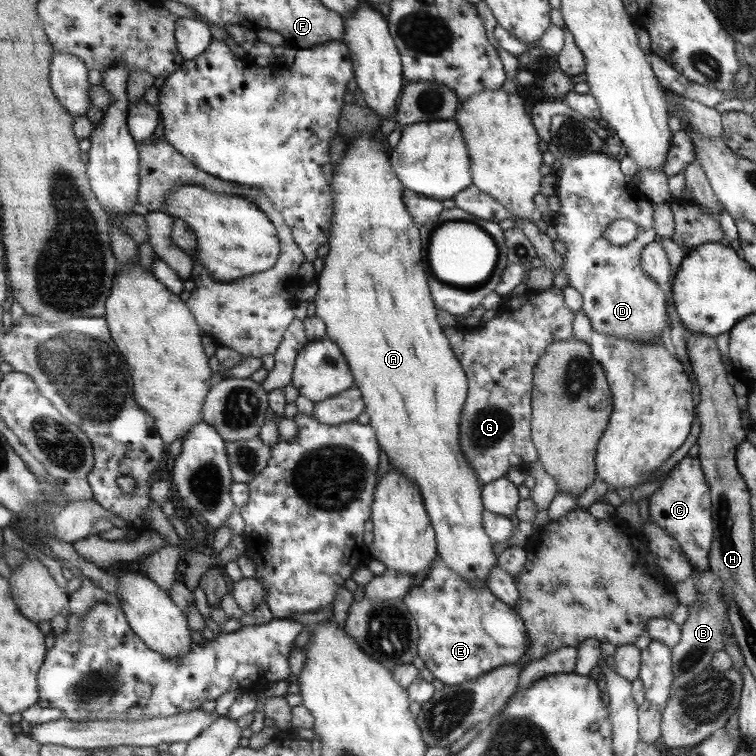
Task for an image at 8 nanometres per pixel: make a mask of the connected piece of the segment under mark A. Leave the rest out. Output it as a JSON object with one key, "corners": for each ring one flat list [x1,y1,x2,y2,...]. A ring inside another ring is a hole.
{"corners":[[359,133,357,137,346,140,346,148,343,157,339,160,337,167,333,169,332,194,333,194,333,220,332,234,329,235,327,243,328,250,323,257,323,269,316,275,317,292,314,296,314,316,323,322,326,329,326,339,333,341,340,347,340,352,347,361,349,369,352,370,354,386,360,389,364,401,364,412,369,416,369,426,376,430,377,441,380,442,381,450,387,456,387,462,395,469,407,475,409,479,420,489,423,497,424,507,427,509,428,519,432,520,433,528,436,529,437,556,441,562,448,565,448,568,461,576,469,585,473,587,487,587,488,573,497,566,497,555,492,551,492,539,488,536,484,528,484,504,482,485,477,480,476,470,467,460,463,458,458,445,458,427,461,416,461,409,467,398,468,378,463,373,457,358,453,355,449,339,444,336,443,328,439,327,435,320,434,302,427,290,427,276,421,268,421,251,419,248,419,234,417,234,417,224,409,216,404,205,404,186,391,172,387,154,381,146,381,140,372,136]]}

